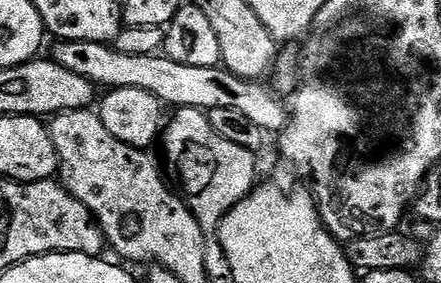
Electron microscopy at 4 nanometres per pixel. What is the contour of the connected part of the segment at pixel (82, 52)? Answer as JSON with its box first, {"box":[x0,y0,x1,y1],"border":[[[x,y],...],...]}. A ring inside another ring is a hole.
{"box":[49,40,291,134],"border":[[[59,40],[54,44],[56,46],[49,54],[50,61],[61,64],[61,68],[69,68],[69,72],[77,76],[85,76],[85,80],[94,82],[99,88],[141,88],[171,108],[184,106],[204,112],[213,108],[234,108],[248,116],[264,132],[273,134],[285,130],[291,119],[288,107],[286,110],[262,83],[238,78],[233,72],[223,69],[222,65],[193,68],[193,64],[177,64],[177,60],[169,60],[159,54],[125,56],[106,42]]]}

